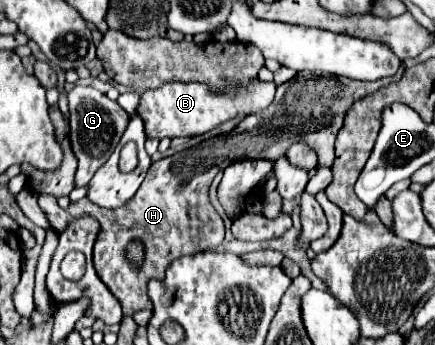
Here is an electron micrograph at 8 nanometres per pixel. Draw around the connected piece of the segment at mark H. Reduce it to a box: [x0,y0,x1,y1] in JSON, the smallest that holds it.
[38,67,404,315]

